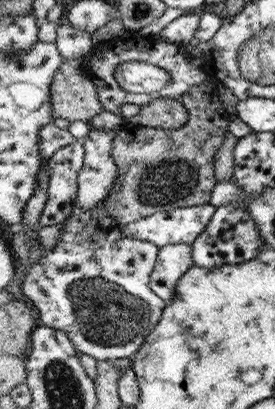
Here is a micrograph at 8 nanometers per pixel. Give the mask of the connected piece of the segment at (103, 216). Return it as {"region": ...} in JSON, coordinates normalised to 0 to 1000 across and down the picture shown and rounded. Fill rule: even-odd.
{"region":[[[447,425],[433,430],[400,489],[353,516],[309,516],[276,494],[265,528],[229,545],[229,584],[153,643],[113,655],[84,685],[84,714],[98,733],[135,753],[149,797],[229,807],[287,858],[327,866],[360,883],[495,873],[538,836],[549,807],[575,795],[607,748],[604,731],[564,719],[549,699],[582,604],[564,594],[473,582],[447,548],[404,521],[400,506],[425,491],[444,460]]]}

